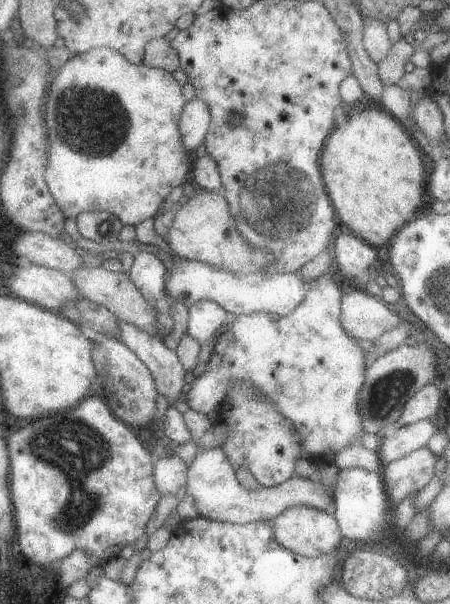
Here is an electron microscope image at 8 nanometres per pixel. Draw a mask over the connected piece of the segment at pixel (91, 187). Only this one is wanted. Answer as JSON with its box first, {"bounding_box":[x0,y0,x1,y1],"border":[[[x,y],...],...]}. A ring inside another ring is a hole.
{"bounding_box":[45,47,195,227],"border":[[[108,47],[91,48],[70,58],[63,66],[56,67],[56,69],[56,75],[54,75],[49,85],[50,90],[45,100],[45,126],[49,142],[47,146],[45,181],[55,203],[66,217],[77,217],[84,211],[106,211],[116,216],[123,225],[134,227],[147,218],[153,218],[158,212],[158,208],[161,208],[167,200],[172,188],[180,186],[180,184],[183,185],[189,179],[190,170],[195,161],[195,157],[188,154],[187,150],[184,150],[182,138],[180,138],[180,132],[178,132],[178,116],[180,116],[185,104],[180,84],[170,72],[164,72],[164,70],[152,68],[151,66],[146,66],[146,64],[132,64],[119,52]]]}

